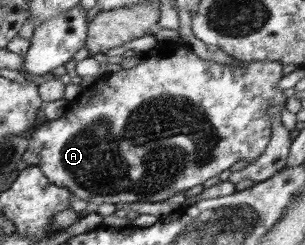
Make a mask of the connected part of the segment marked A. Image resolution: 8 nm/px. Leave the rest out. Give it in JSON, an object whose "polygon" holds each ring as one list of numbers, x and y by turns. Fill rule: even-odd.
{"polygon":[[179,43,162,44,150,49,141,62,131,69,122,69,117,72,111,72,103,75,96,83,84,91,76,100,71,102,65,115,59,119,48,121,36,131,29,134,31,141,29,149,23,153,20,166,37,166,49,177,51,183,58,184,59,187,70,188,74,195,79,199,84,199,91,206,96,207,102,203,123,203,126,206,130,203,157,203,173,197,178,193,190,194,199,190,203,183,211,177,217,177,219,173,227,171,231,165,246,165,253,163,263,151,267,149,270,139,273,137,273,127,271,119,273,116,279,116,281,110,285,108,287,97,284,91,277,89,277,84,283,79,283,64,275,61,262,62,242,62,235,60,237,65,225,65,210,60,199,58,191,47],[272,106,277,111,267,111]]}

